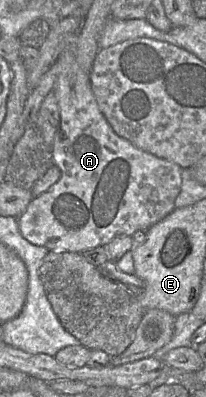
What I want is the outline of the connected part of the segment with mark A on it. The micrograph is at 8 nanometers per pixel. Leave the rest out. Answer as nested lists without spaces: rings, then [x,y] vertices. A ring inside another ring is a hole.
[[[69,43],[59,55],[57,59],[57,73],[58,76],[53,91],[59,106],[60,125],[52,145],[52,155],[53,163],[60,169],[61,176],[58,181],[54,183],[46,192],[34,197],[31,200],[25,212],[18,217],[18,226],[21,235],[34,245],[46,247],[49,251],[82,253],[85,250],[92,249],[97,246],[105,246],[116,236],[132,236],[137,230],[149,229],[151,226],[169,215],[175,209],[174,202],[181,190],[181,172],[183,168],[169,160],[159,158],[153,154],[136,148],[129,141],[118,136],[114,132],[107,119],[99,109],[92,90],[90,74],[85,72],[76,60],[75,43]]]

